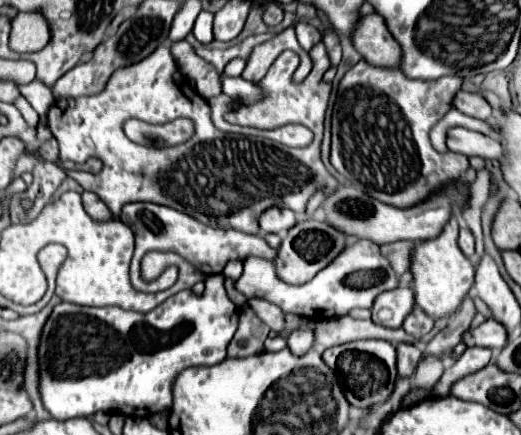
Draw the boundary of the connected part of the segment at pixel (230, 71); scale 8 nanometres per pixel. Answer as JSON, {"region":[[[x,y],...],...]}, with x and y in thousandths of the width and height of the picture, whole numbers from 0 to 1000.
{"region":[[[451,133],[432,152],[432,175],[463,175],[470,161],[472,138]]]}

